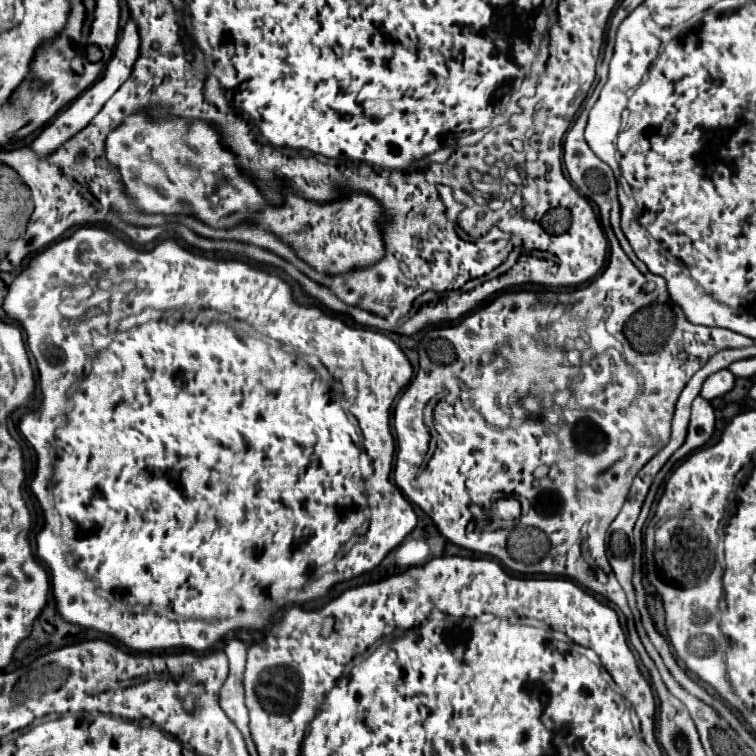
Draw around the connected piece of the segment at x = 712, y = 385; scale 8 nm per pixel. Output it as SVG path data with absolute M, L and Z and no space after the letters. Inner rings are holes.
M724 369L724 371L718 371L718 373L714 373L714 375L710 375L708 379L706 379L706 383L702 385L702 397L706 397L708 401L712 401L712 399L716 399L716 397L722 397L722 395L726 395L728 391L732 391L734 389L734 381L736 381L736 377L728 371L728 369Z

